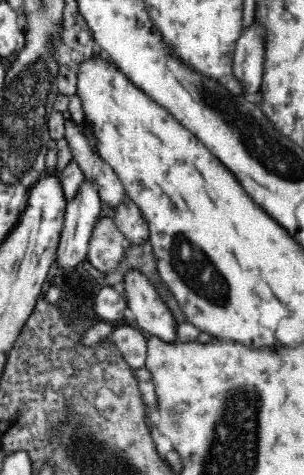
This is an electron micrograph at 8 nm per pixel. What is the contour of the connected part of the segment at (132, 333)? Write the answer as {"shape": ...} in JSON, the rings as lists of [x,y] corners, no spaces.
{"shape":[[[126,324],[116,327],[110,338],[132,369],[145,367],[148,355],[147,334],[135,325]]]}

